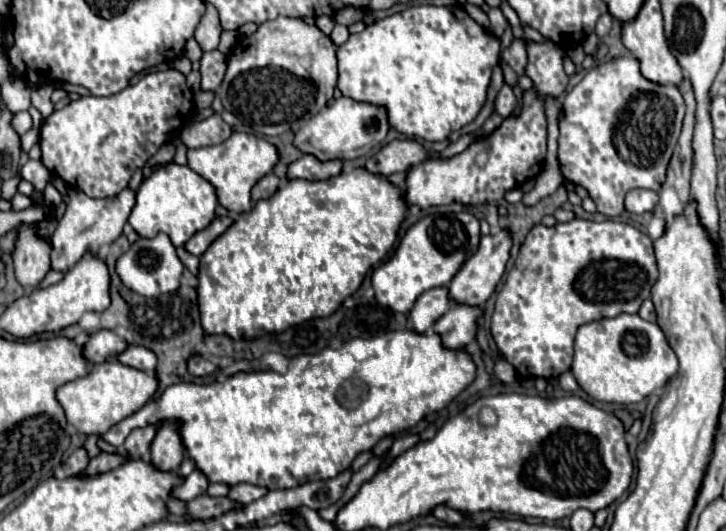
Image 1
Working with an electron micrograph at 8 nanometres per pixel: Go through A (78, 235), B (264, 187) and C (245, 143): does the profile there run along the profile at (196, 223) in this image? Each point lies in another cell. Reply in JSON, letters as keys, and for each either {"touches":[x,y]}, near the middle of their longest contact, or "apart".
{"A":{"touches":[133,208]},"B":"apart","C":{"touches":[206,180]}}

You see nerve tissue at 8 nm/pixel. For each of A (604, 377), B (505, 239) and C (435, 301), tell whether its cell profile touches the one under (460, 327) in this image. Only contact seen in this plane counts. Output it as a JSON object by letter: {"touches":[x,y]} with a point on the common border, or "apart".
{"A":"apart","B":{"touches":[467,303]},"C":{"touches":[441,316]}}

